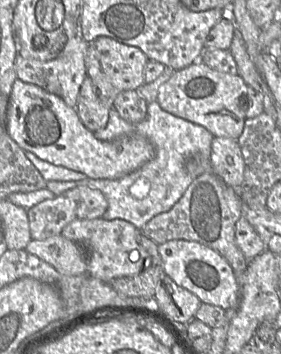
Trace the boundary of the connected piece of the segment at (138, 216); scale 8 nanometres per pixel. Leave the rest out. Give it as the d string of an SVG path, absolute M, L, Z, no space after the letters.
M156 101L148 103L145 119L136 124L124 120L114 108L110 108L106 127L92 133L101 141L112 141L123 136L143 137L155 148L155 156L150 161L117 179L85 178L79 181L47 182L47 189L55 195L77 186L98 189L108 202L108 208L101 217L104 220L121 219L142 229L154 216L169 211L191 182L210 169L214 136L204 127L164 111Z

